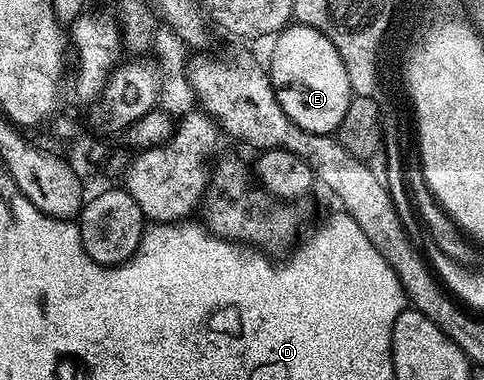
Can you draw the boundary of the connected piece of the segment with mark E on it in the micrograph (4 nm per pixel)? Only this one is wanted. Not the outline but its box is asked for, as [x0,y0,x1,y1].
[266,22,353,135]

